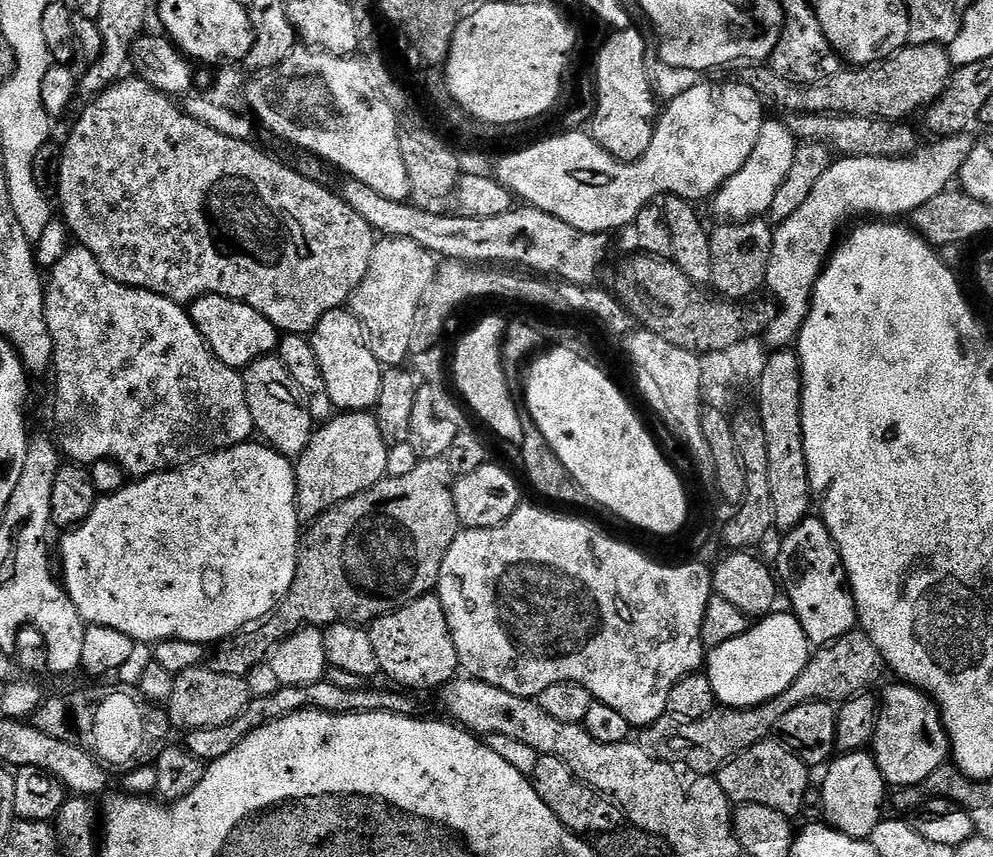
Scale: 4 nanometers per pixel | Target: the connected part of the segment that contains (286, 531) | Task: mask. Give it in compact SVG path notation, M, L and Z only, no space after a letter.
M263 442L235 444L233 448L205 454L182 468L156 472L153 476L125 483L122 490L113 492L111 496L100 496L90 518L82 521L80 527L65 531L63 536L64 541L60 544L60 564L64 567L62 587L74 602L85 625L118 630L133 642L149 646L159 645L166 640L212 646L273 615L276 607L288 596L296 577L296 556L300 552L302 539L302 521L300 513L296 511L296 469L289 457Z

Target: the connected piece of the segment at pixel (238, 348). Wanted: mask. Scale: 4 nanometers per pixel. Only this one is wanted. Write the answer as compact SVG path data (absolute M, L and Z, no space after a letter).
M203 296L192 301L190 315L194 326L208 343L208 349L226 366L243 370L261 360L263 356L273 355L280 347L281 333L258 310L246 306L240 300L221 296Z

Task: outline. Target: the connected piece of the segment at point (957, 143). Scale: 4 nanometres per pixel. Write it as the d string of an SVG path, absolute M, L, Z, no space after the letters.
M968 134L946 136L911 155L845 156L829 163L802 206L773 229L765 289L778 302L780 312L773 313L762 334L767 349L786 350L799 339L801 327L809 316L816 280L835 247L836 232L852 218L856 220L865 217L864 214L872 214L874 218L896 218L899 212L911 214L918 206L930 202L932 196L949 191L972 149L974 140L970 137Z

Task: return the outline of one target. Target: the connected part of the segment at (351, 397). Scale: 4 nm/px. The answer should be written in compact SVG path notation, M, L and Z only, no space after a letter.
M347 307L330 310L318 322L310 334L310 343L318 366L322 366L322 378L330 394L333 409L340 412L366 412L375 409L378 390L382 390L384 368L374 358L366 342L363 326Z

